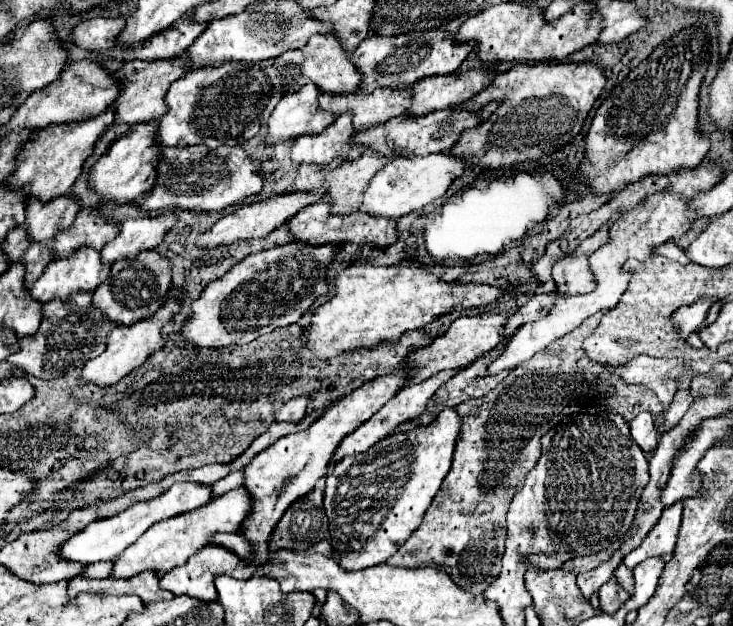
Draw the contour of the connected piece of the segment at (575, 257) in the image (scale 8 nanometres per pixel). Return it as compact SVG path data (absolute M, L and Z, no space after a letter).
M603 225L593 237L585 239L581 247L570 255L557 261L552 269L553 279L557 287L557 295L581 295L593 291L593 275L589 273L589 253L607 243L609 225Z

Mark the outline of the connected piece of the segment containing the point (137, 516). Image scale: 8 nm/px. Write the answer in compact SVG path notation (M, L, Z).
M193 481L173 483L173 487L169 487L165 493L161 493L155 499L139 501L139 503L131 505L129 509L113 515L113 517L97 519L97 521L85 525L73 537L63 541L63 545L59 545L59 557L67 559L67 561L77 561L77 563L83 563L83 565L91 565L91 563L99 563L99 561L111 561L119 553L123 553L131 543L135 543L153 523L167 519L167 517L175 517L179 513L193 511L201 505L207 505L211 499L213 499L211 485L197 485Z

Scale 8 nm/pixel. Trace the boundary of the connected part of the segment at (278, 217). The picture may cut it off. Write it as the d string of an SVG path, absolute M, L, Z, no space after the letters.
M287 193L287 195L277 195L273 199L267 199L267 201L261 201L261 203L253 203L253 205L245 205L241 209L237 209L235 213L229 213L225 217L221 217L213 229L201 233L197 237L197 247L205 247L205 249L213 249L217 245L233 245L237 241L243 241L243 239L261 239L265 235L269 235L273 229L281 227L289 217L293 217L299 209L303 209L305 205L311 205L311 203L317 203L319 201L319 195L313 195L313 193Z

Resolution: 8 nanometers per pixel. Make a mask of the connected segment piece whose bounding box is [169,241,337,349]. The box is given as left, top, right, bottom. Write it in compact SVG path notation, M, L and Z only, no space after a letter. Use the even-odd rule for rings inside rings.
M299 241L283 247L267 249L247 255L241 263L233 265L221 279L205 287L199 299L191 305L191 317L183 323L181 331L169 337L185 347L211 347L245 345L277 327L295 323L313 303L315 297L327 293L325 271L335 255L335 245L311 247Z

